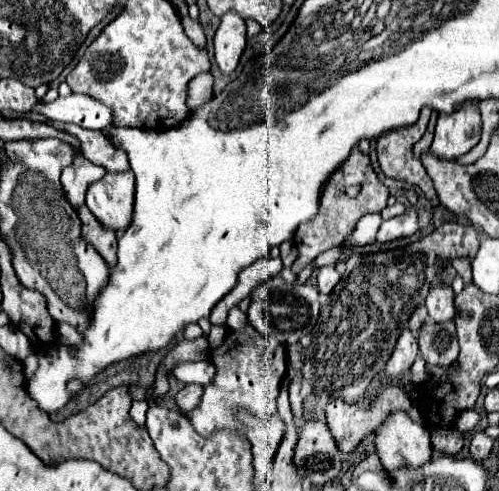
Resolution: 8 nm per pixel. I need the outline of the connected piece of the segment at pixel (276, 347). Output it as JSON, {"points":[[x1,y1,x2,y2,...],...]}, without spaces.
{"points":[[247,322,241,330,227,330,221,346,209,350,209,360,217,370,213,382,203,388,199,404,187,414,201,436,209,436,221,428,243,430,243,424,233,416,239,408,249,410,257,418,267,418,277,412,277,396,287,372,287,358,281,342,275,338,261,338]]}

